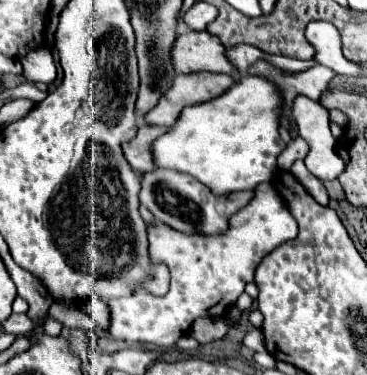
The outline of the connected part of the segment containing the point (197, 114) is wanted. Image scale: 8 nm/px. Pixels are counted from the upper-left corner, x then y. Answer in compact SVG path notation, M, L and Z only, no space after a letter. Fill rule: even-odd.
M243 75L223 95L183 109L169 133L153 143L155 165L193 175L215 195L255 189L277 173L277 157L285 149L279 137L283 95L269 79Z

